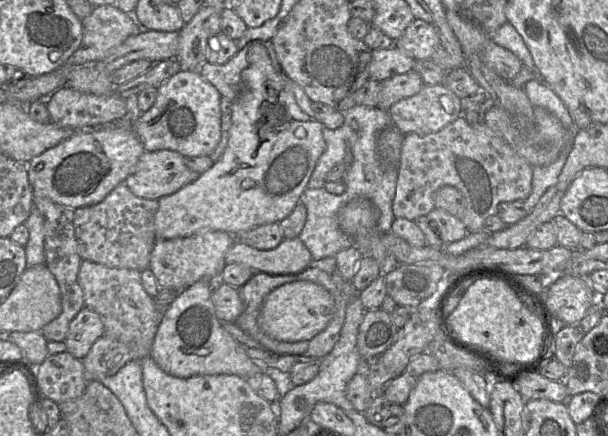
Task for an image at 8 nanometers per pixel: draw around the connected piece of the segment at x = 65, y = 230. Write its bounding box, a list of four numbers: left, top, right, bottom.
[34,196,85,342]

